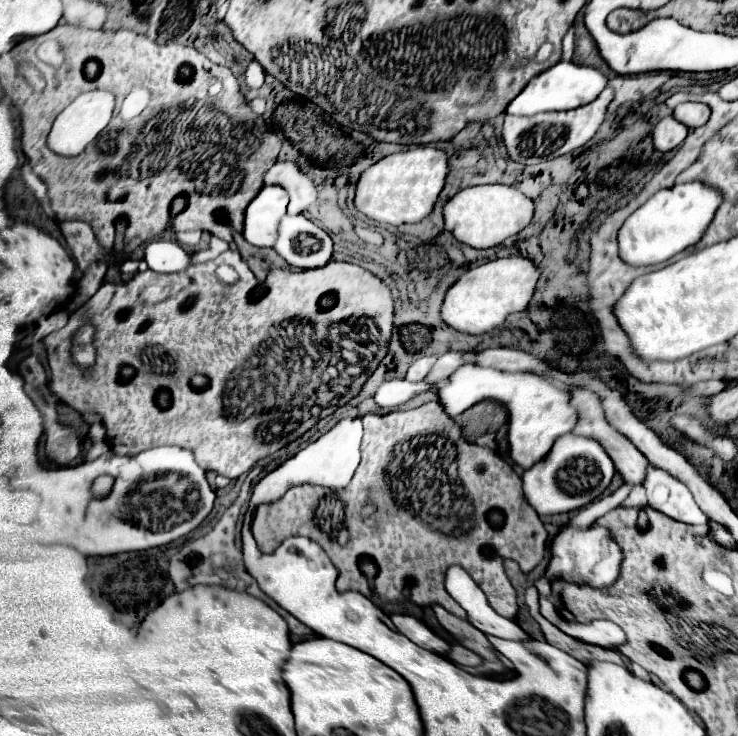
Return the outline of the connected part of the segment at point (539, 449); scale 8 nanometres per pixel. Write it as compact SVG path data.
M460 366L450 378L444 388L438 392L438 400L444 412L454 418L478 402L494 400L502 402L508 410L508 442L510 442L510 460L520 466L522 470L532 468L540 462L548 450L552 448L554 440L566 432L570 432L576 424L576 410L570 406L568 392L562 392L542 380L536 374L512 374L494 368L480 368L480 366Z

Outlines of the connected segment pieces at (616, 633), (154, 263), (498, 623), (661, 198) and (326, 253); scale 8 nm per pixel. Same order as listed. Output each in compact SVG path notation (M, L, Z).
M562 620L556 626L562 632L576 636L578 640L586 640L586 642L592 642L592 644L598 644L598 646L604 646L604 648L614 648L614 646L628 642L626 632L610 620L594 620L590 624L578 624L578 622Z
M154 240L144 248L144 260L154 272L182 272L190 266L190 254L170 240Z
M450 566L444 582L446 582L446 590L468 612L470 624L474 624L484 634L492 634L516 642L532 640L532 636L516 620L508 620L490 608L484 592L462 566Z
M700 182L676 184L668 190L656 192L646 204L632 212L618 230L620 258L632 266L652 266L674 258L702 238L720 202L722 196Z
M284 216L278 224L278 238L272 250L296 268L320 268L332 256L330 236L312 220L298 216Z

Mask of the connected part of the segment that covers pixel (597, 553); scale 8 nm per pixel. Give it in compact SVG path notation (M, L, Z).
M564 528L558 536L554 536L550 544L550 564L548 574L550 578L564 578L568 582L582 582L590 586L608 586L620 574L622 552L618 544L612 540L610 532L604 528Z

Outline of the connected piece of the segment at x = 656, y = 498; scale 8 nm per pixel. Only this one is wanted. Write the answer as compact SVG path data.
M650 468L644 482L648 494L648 506L686 524L706 524L704 512L694 502L686 484L672 478L660 468Z

